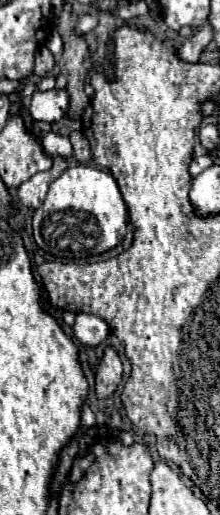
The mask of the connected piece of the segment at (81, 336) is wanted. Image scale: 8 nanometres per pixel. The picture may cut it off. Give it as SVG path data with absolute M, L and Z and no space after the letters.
M77 314L75 324L73 324L75 338L81 340L85 346L97 346L99 342L107 340L109 336L109 326L103 318L93 316L93 314Z

